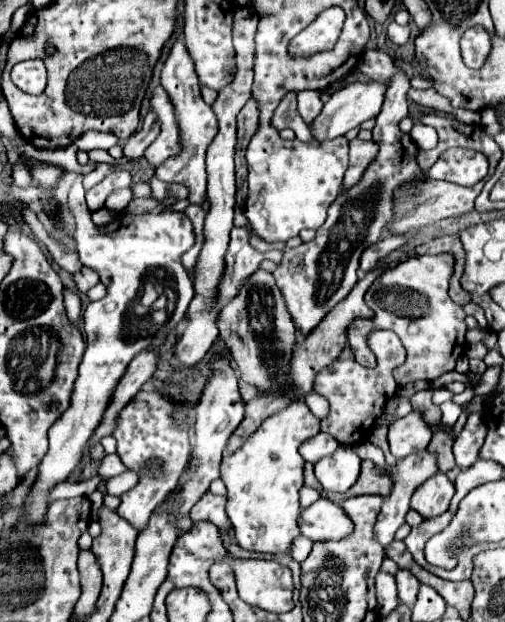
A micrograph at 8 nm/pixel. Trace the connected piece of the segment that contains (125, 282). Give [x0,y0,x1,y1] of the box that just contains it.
[17,175,193,529]

